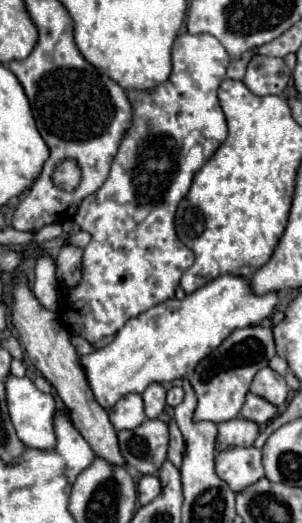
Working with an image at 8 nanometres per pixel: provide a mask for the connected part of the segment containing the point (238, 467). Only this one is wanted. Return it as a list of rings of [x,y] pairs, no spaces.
[[[228,446],[216,456],[216,474],[234,490],[240,492],[264,476],[260,450],[254,446]]]

